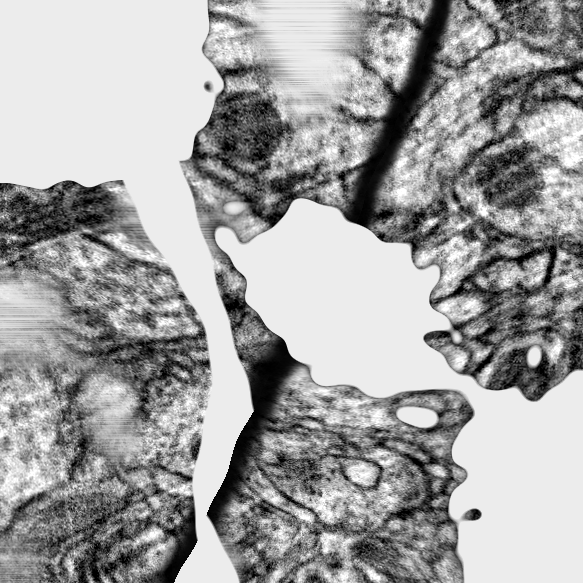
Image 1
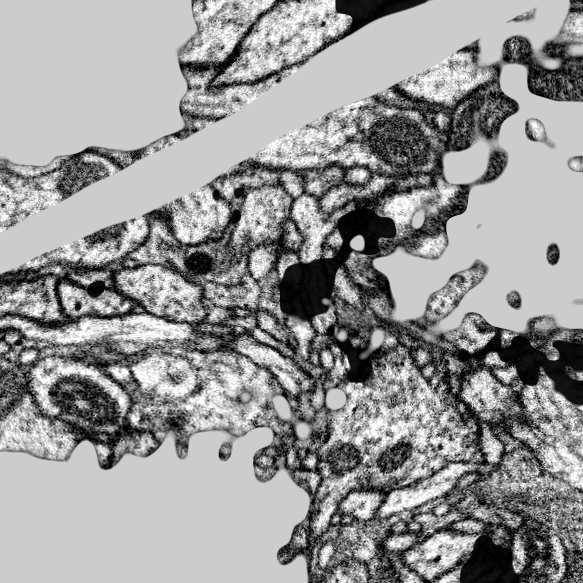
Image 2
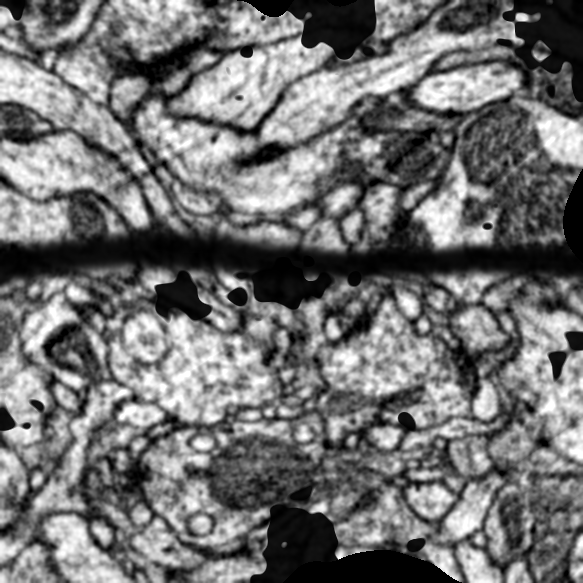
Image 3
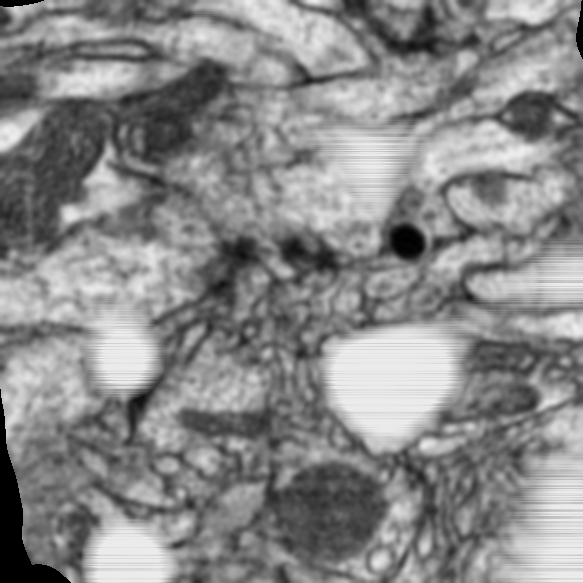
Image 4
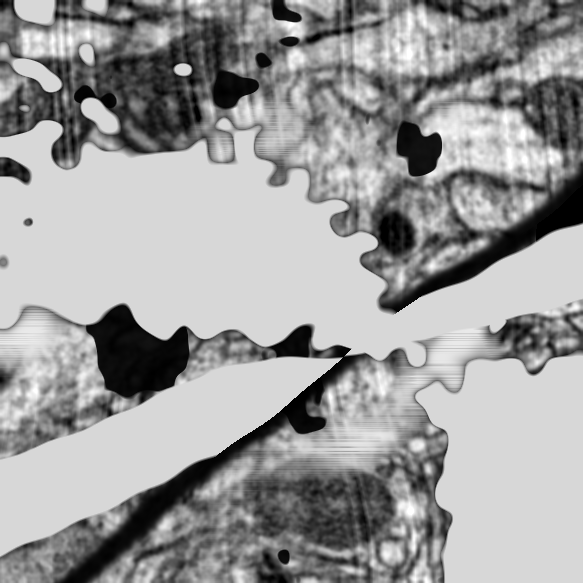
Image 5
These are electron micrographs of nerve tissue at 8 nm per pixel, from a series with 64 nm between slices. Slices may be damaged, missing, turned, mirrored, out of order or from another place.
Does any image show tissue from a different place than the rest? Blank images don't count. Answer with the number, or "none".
none

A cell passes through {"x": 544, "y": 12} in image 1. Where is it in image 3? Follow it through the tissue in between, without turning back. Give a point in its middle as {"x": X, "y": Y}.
{"x": 61, "y": 11}

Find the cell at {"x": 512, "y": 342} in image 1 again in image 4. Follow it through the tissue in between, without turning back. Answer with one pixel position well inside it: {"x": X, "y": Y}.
{"x": 531, "y": 398}

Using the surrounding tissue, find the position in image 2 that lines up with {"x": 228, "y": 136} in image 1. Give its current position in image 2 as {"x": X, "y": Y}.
{"x": 414, "y": 154}

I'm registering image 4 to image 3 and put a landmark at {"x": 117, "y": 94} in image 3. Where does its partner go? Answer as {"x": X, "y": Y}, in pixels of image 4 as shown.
{"x": 432, "y": 75}

